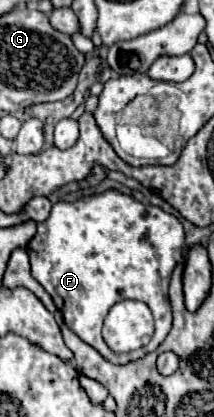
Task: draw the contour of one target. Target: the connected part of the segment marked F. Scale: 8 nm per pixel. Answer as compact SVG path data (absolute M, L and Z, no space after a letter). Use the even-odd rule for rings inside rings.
M117 190L53 204L49 218L37 226L37 234L25 246L31 258L33 278L51 294L65 324L113 364L129 364L143 358L169 334L171 304L167 290L173 268L177 262L183 262L183 248L185 232L173 214L153 204L141 204L133 196ZM105 316L107 344L101 336ZM109 348L113 352L109 352ZM115 352L129 354L117 356Z

